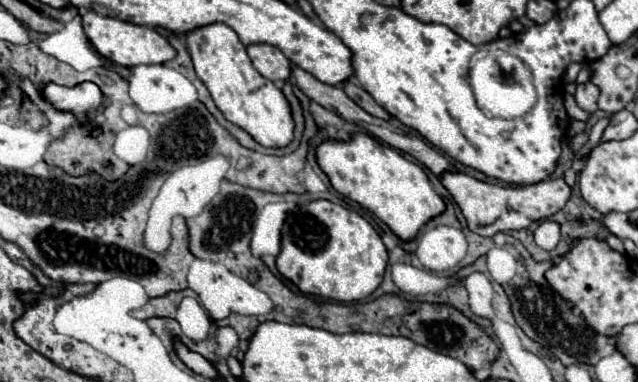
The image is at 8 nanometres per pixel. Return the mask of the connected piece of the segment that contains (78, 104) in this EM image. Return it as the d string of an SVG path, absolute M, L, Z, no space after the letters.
M82 82L74 88L48 84L42 92L44 100L50 102L56 110L72 112L78 120L92 122L100 104L102 104L102 92L92 82Z

